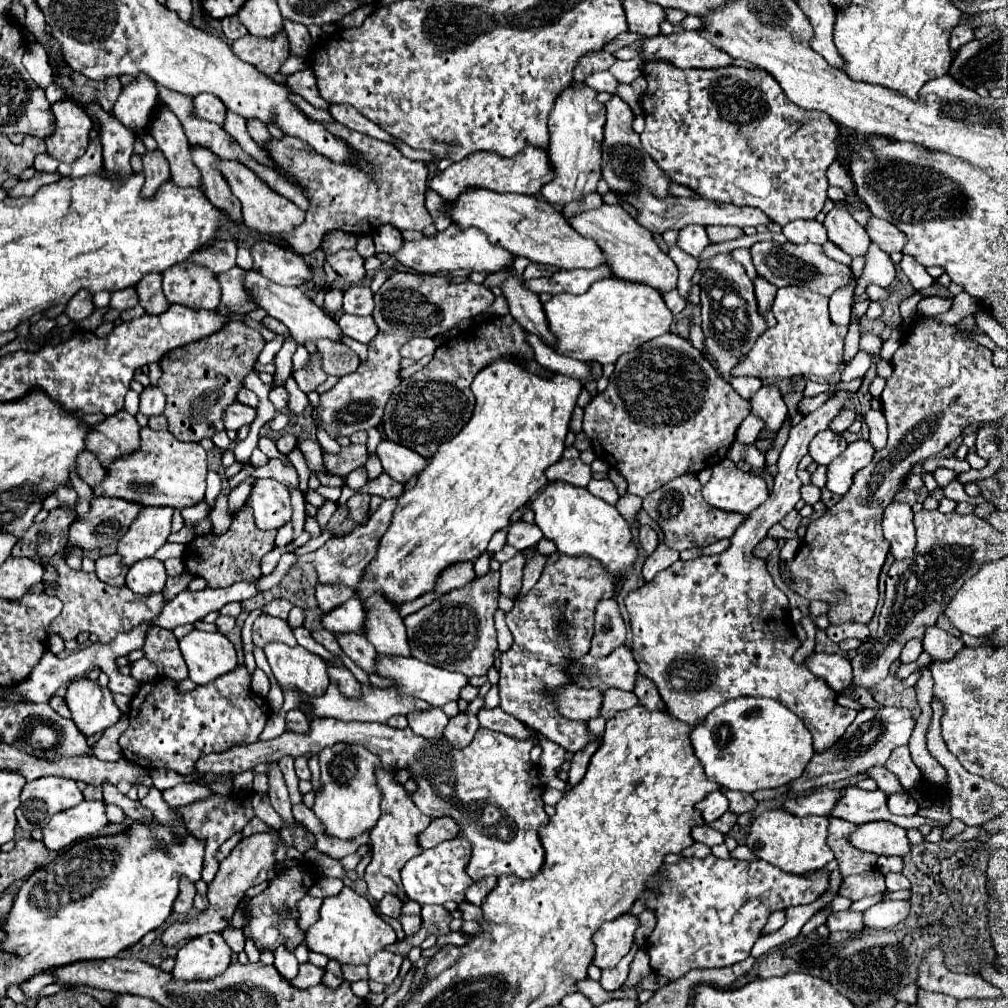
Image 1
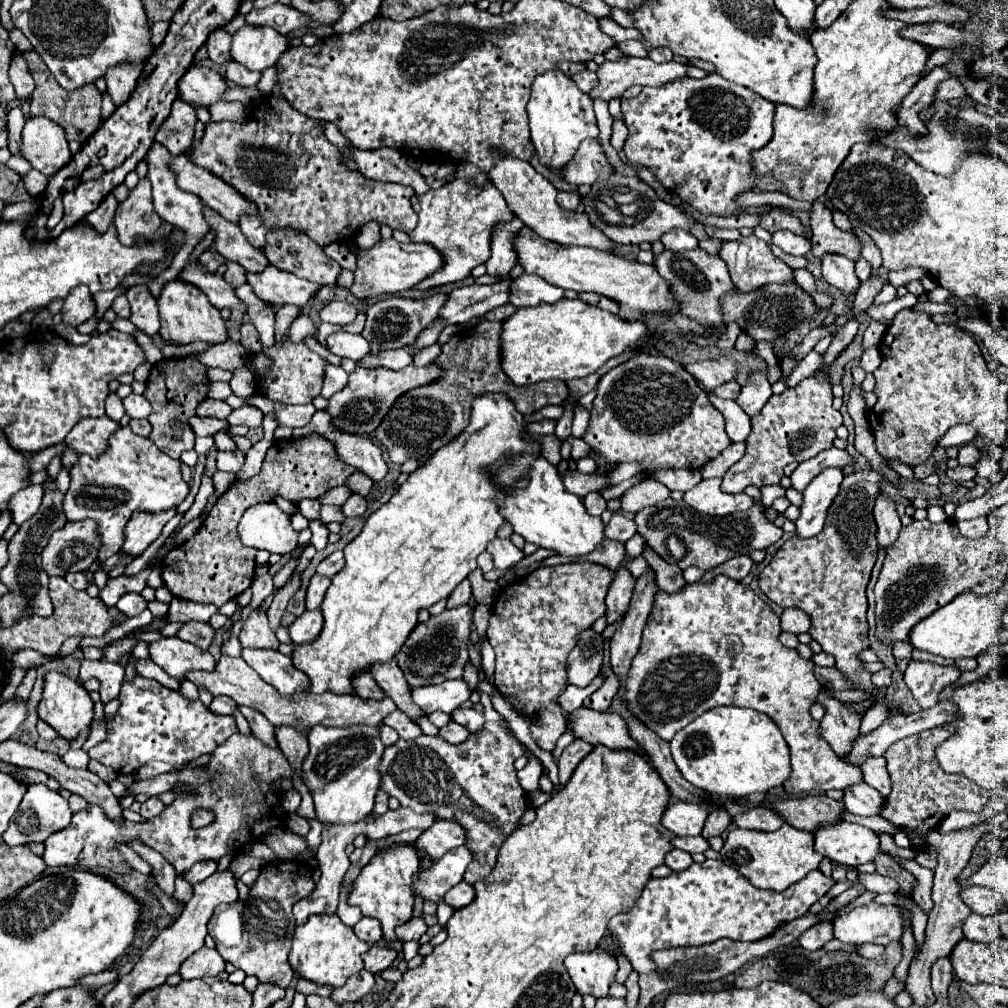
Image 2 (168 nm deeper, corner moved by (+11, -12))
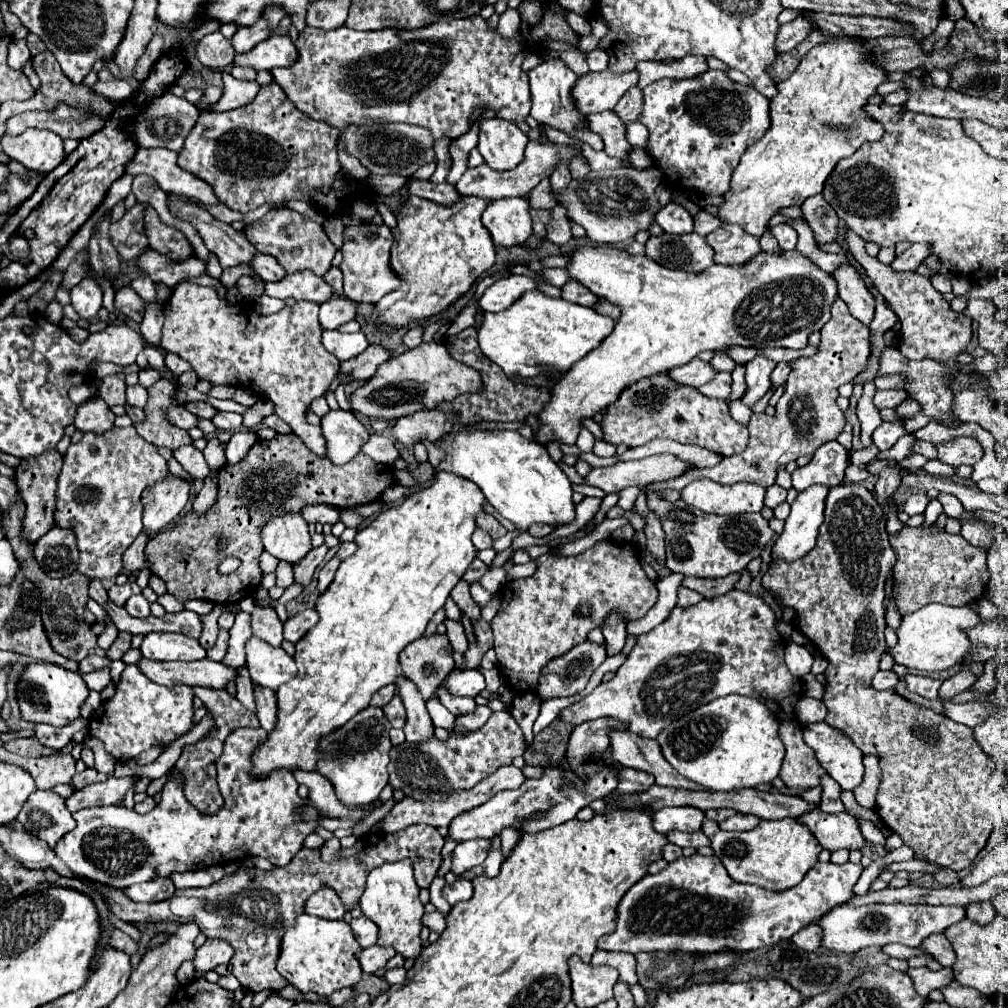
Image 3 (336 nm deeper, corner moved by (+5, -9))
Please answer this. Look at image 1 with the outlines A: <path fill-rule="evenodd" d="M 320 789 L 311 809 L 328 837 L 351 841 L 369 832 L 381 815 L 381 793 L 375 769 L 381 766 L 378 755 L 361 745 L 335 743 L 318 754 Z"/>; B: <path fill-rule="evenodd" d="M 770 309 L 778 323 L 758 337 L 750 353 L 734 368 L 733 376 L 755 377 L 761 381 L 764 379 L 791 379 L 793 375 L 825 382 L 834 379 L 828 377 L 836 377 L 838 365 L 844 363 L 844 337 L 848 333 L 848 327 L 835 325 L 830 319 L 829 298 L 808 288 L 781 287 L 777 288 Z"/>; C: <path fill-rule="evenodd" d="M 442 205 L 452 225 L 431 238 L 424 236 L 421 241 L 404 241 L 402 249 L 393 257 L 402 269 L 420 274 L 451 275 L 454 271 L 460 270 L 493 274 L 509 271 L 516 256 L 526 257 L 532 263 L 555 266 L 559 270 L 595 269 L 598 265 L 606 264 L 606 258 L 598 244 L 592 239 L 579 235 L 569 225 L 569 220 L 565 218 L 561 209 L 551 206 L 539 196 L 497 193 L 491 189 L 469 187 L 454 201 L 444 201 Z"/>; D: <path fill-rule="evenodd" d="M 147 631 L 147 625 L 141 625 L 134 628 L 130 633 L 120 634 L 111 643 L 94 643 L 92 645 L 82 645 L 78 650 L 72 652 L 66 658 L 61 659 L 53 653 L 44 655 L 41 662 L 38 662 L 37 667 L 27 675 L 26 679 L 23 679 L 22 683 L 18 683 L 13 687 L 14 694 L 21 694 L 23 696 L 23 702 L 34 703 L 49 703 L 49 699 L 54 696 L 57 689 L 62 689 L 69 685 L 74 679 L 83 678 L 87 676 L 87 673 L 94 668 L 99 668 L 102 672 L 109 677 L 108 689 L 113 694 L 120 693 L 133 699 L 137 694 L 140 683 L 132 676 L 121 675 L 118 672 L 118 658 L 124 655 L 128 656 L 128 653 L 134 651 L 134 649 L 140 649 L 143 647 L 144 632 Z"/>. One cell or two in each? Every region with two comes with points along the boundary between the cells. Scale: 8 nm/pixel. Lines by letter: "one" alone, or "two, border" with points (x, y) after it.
A: one
B: one
C: two, border (452, 224), (462, 229), (473, 225), (477, 227), (491, 242), (506, 248), (515, 256)
D: one

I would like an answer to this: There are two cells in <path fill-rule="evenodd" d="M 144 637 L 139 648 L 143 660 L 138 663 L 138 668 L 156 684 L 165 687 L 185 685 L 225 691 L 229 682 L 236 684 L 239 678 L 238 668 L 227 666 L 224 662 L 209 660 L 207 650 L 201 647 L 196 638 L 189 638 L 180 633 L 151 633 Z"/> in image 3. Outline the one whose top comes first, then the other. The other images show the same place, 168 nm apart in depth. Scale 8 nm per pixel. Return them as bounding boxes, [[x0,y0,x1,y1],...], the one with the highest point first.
[[140,633,208,662],[138,657,239,691]]

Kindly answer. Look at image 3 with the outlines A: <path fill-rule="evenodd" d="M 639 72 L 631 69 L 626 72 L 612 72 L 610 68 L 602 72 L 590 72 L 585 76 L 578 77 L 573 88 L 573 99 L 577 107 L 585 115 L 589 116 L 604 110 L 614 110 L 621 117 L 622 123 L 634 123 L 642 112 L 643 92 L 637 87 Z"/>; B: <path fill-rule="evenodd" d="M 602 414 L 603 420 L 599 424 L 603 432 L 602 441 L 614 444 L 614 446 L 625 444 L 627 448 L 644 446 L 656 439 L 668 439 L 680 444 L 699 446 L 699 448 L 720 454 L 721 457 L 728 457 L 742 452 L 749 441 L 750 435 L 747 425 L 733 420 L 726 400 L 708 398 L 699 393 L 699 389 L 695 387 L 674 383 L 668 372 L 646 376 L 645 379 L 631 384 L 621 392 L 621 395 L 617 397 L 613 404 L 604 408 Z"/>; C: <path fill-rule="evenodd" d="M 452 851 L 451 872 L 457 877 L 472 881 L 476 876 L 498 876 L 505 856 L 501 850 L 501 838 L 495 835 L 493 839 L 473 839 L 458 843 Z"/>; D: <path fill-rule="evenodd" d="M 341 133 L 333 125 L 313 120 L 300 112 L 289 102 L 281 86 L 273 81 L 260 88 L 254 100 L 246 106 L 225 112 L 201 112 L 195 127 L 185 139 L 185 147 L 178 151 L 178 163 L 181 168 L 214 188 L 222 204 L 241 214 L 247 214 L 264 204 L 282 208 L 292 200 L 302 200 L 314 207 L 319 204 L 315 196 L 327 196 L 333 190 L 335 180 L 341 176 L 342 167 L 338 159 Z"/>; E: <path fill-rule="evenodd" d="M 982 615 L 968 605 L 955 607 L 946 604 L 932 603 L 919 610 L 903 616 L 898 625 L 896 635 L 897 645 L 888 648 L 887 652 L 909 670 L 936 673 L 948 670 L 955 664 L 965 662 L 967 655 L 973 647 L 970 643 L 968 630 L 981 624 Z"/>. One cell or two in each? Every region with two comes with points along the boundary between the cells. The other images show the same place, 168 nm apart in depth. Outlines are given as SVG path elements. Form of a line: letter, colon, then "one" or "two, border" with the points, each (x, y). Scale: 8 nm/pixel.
A: two, border (636, 86), (632, 86), (611, 108)
B: one
C: two, border (490, 839), (489, 848), (484, 859), (475, 867), (468, 869), (462, 877)
D: one
E: one

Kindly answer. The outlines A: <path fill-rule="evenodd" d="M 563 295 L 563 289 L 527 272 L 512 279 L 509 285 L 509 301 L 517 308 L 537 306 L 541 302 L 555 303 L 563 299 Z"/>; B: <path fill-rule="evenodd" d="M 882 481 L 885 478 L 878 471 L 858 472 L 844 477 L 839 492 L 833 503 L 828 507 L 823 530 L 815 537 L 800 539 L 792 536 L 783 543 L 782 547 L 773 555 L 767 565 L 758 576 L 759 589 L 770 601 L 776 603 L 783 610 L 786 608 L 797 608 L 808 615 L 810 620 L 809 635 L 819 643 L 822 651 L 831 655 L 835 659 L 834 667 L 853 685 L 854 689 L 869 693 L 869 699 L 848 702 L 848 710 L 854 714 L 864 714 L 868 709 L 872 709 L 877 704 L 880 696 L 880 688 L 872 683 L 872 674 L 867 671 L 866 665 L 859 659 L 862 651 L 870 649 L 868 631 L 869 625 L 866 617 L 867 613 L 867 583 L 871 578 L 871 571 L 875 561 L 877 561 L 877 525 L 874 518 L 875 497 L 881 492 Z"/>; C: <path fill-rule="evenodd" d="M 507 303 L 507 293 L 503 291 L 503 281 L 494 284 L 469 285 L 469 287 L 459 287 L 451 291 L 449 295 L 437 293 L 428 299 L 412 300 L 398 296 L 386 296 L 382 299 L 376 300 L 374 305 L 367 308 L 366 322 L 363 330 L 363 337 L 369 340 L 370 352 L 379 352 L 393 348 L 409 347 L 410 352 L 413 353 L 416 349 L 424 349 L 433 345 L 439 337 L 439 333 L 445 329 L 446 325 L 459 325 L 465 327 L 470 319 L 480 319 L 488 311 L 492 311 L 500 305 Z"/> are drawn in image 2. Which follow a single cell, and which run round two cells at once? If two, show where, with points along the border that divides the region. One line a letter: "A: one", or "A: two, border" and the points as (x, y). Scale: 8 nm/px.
A: one
B: one
C: two, border (448, 295), (440, 307), (437, 316), (417, 334), (409, 346)

